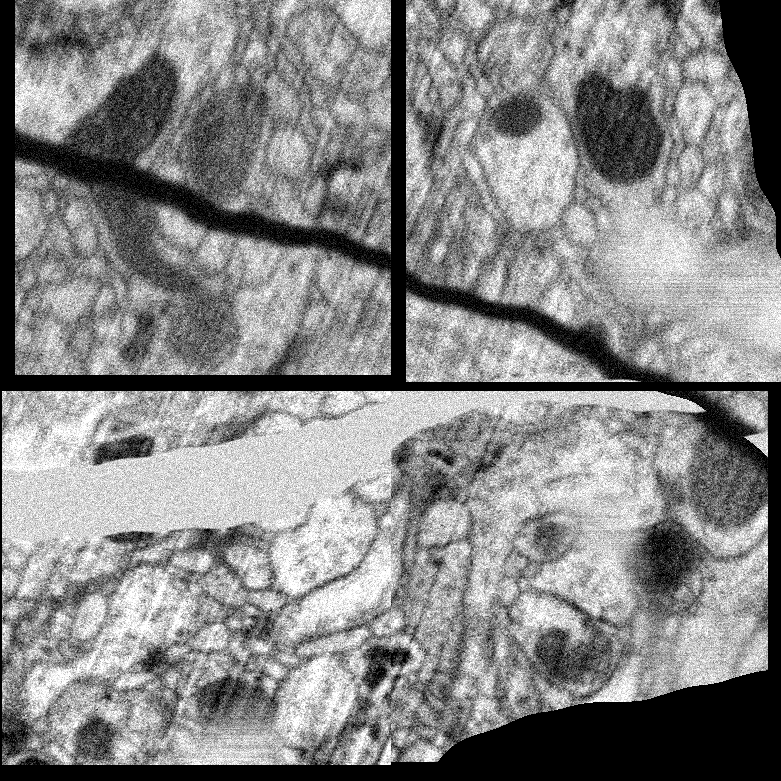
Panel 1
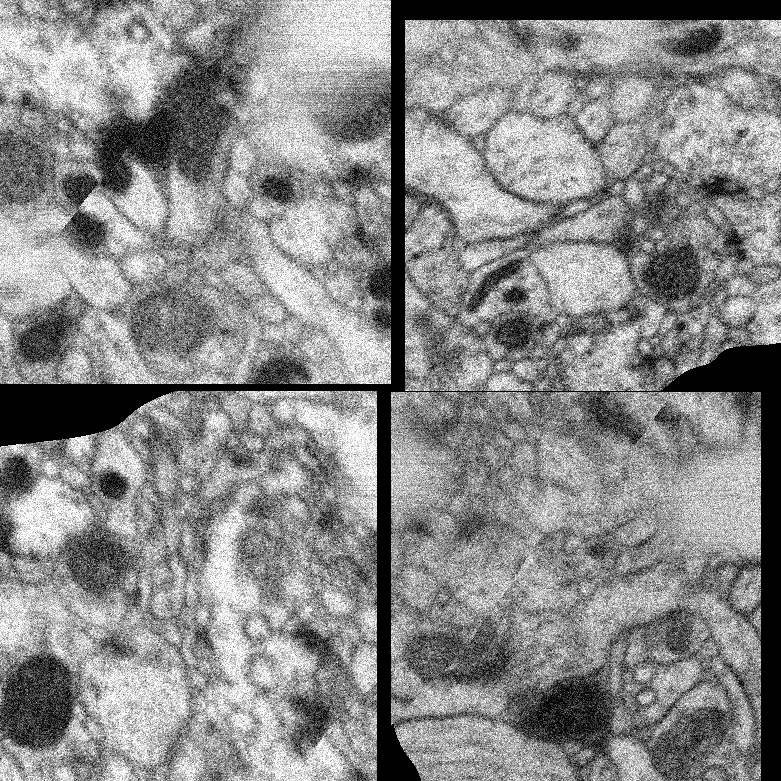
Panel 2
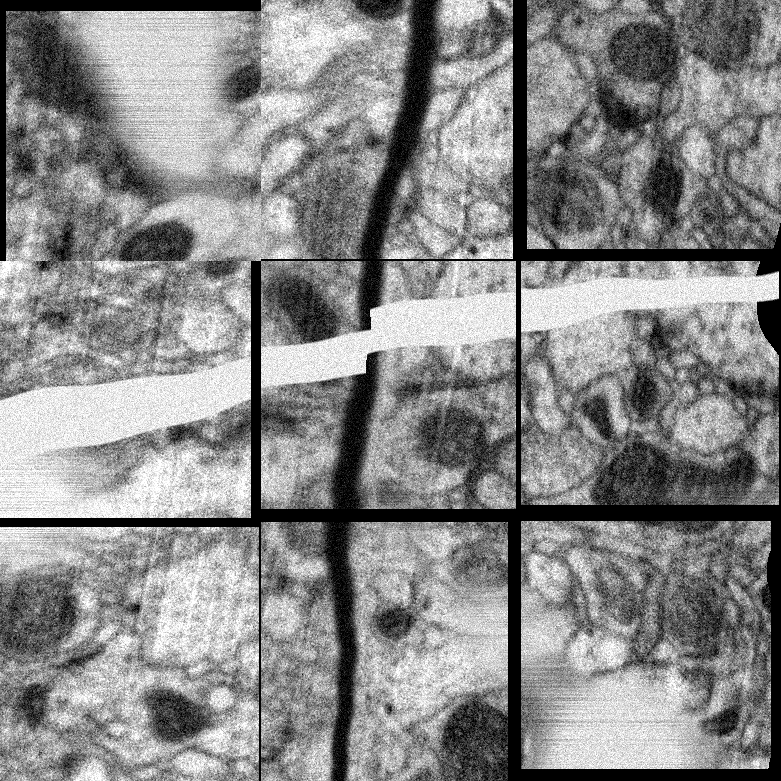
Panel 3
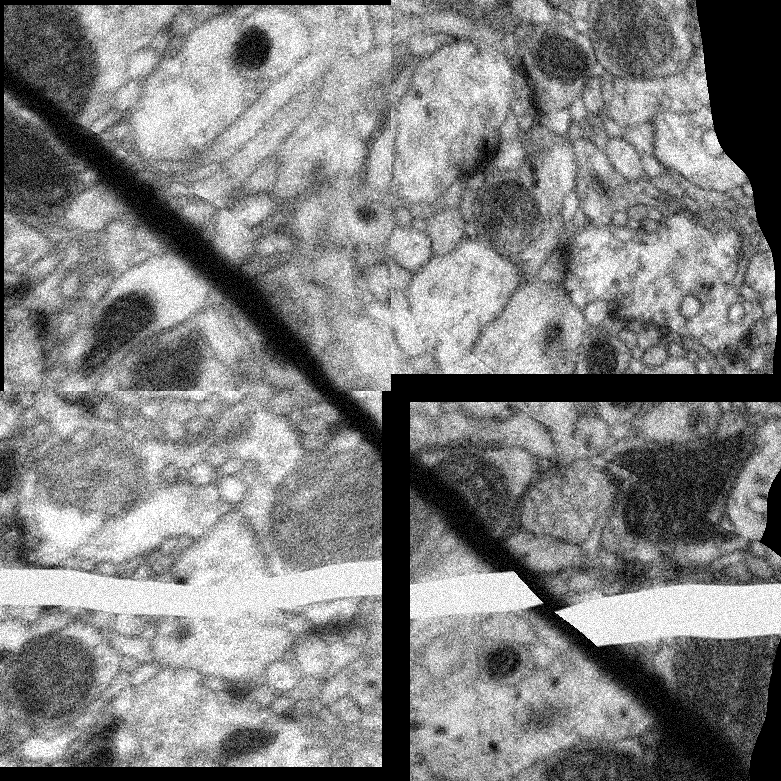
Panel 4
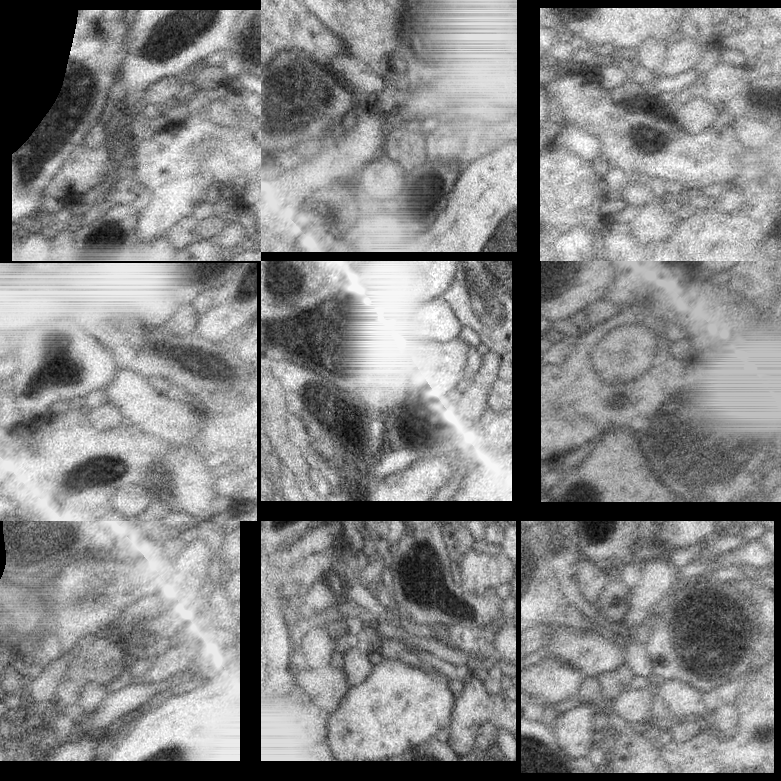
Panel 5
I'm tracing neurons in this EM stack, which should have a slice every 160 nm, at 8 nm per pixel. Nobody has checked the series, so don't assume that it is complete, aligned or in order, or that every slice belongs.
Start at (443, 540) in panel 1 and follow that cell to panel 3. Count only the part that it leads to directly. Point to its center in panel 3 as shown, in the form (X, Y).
(501, 497)

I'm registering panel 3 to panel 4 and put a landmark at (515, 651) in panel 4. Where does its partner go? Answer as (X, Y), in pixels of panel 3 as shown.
(405, 612)

